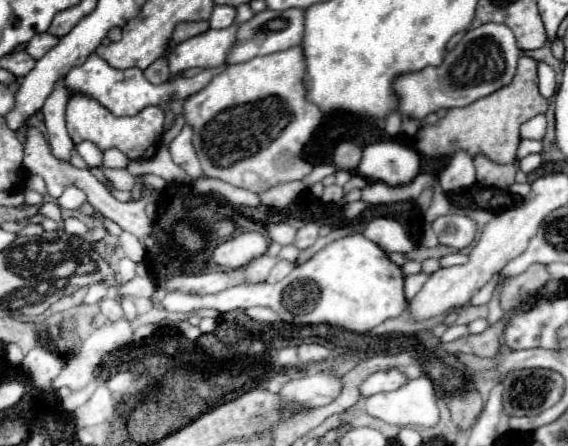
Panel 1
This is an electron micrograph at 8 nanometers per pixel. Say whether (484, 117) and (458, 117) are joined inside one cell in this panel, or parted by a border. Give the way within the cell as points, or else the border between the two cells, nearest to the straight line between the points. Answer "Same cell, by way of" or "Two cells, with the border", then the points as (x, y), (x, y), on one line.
Same cell, by way of (471, 112)

